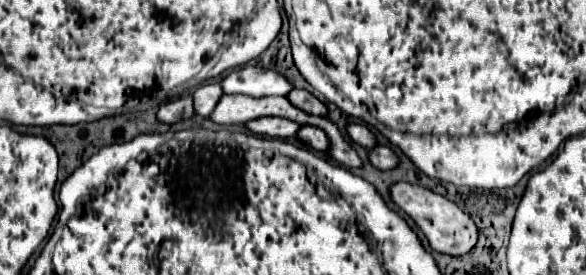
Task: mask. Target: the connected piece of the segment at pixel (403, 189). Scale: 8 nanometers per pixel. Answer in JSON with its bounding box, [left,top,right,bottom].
[390,182,478,256]

